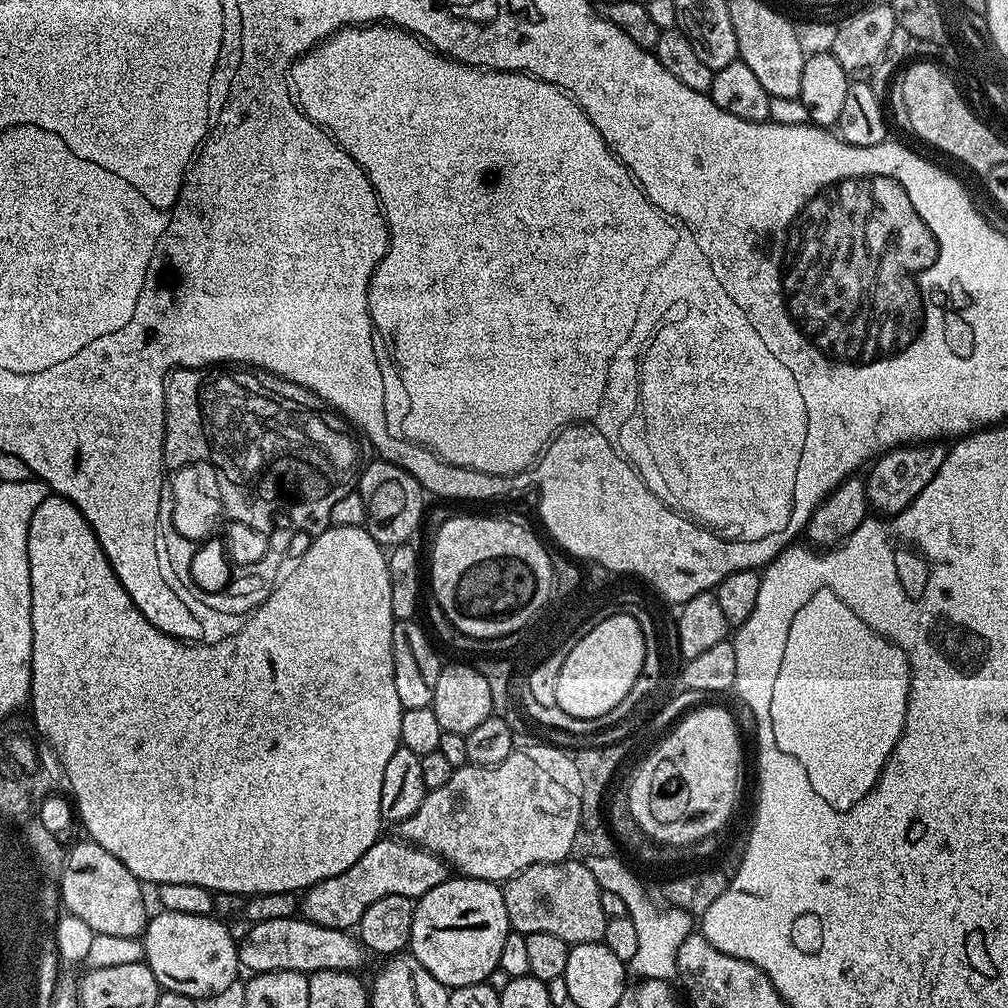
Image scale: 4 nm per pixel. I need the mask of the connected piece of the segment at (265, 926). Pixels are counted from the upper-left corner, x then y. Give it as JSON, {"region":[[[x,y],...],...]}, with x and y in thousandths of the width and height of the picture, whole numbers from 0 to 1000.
{"region":[[[289,909],[272,911],[268,915],[251,917],[245,922],[242,933],[237,934],[239,961],[247,965],[292,962],[309,966],[315,962],[339,962],[353,964],[363,949],[363,941],[348,924],[339,921],[324,921],[312,915]]]}

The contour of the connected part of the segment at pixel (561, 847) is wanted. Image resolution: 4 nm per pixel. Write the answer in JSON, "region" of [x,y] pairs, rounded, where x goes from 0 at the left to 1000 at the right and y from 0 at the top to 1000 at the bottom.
{"region":[[[531,736],[522,743],[509,745],[494,760],[479,762],[463,757],[451,763],[442,780],[422,785],[419,800],[395,818],[395,825],[406,837],[414,837],[437,849],[451,864],[453,861],[457,870],[503,875],[531,857],[564,852],[568,848],[570,827],[576,822],[576,804],[577,771],[570,753],[561,743]]]}

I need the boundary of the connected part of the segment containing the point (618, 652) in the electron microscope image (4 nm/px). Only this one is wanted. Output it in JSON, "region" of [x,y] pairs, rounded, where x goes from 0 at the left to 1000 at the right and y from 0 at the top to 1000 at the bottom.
{"region":[[[621,608],[588,618],[585,629],[565,645],[551,677],[550,698],[573,713],[591,713],[613,700],[638,665],[639,633],[634,617]]]}

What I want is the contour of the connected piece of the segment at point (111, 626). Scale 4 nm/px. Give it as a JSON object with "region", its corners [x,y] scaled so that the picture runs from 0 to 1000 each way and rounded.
{"region":[[[50,490],[42,502],[34,506],[34,514],[30,514],[28,553],[32,618],[31,717],[43,720],[44,726],[51,728],[54,740],[60,742],[62,751],[68,757],[68,771],[73,777],[66,785],[73,795],[74,809],[75,806],[79,809],[87,824],[86,832],[117,851],[136,873],[152,879],[186,875],[188,879],[206,881],[211,887],[298,887],[323,871],[331,871],[331,867],[339,867],[339,863],[347,863],[347,859],[378,832],[379,771],[383,769],[383,759],[391,744],[398,741],[401,701],[395,696],[395,685],[391,685],[389,630],[394,615],[387,605],[385,553],[364,523],[326,522],[316,529],[304,550],[297,553],[295,560],[298,561],[271,582],[231,631],[210,637],[214,639],[174,635],[149,621],[133,597],[129,597],[129,589],[121,585],[121,577],[117,577],[93,526],[64,492]]]}

